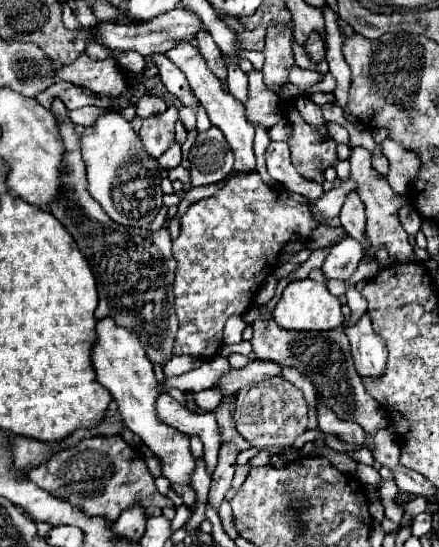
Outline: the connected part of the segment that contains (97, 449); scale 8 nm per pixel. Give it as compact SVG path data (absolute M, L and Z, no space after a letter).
M120 435L82 439L74 447L58 451L46 463L28 469L26 477L50 495L80 507L80 511L88 517L104 517L112 523L124 509L134 505L142 509L174 507L166 495L158 493L154 477L148 471L144 459L140 459Z

